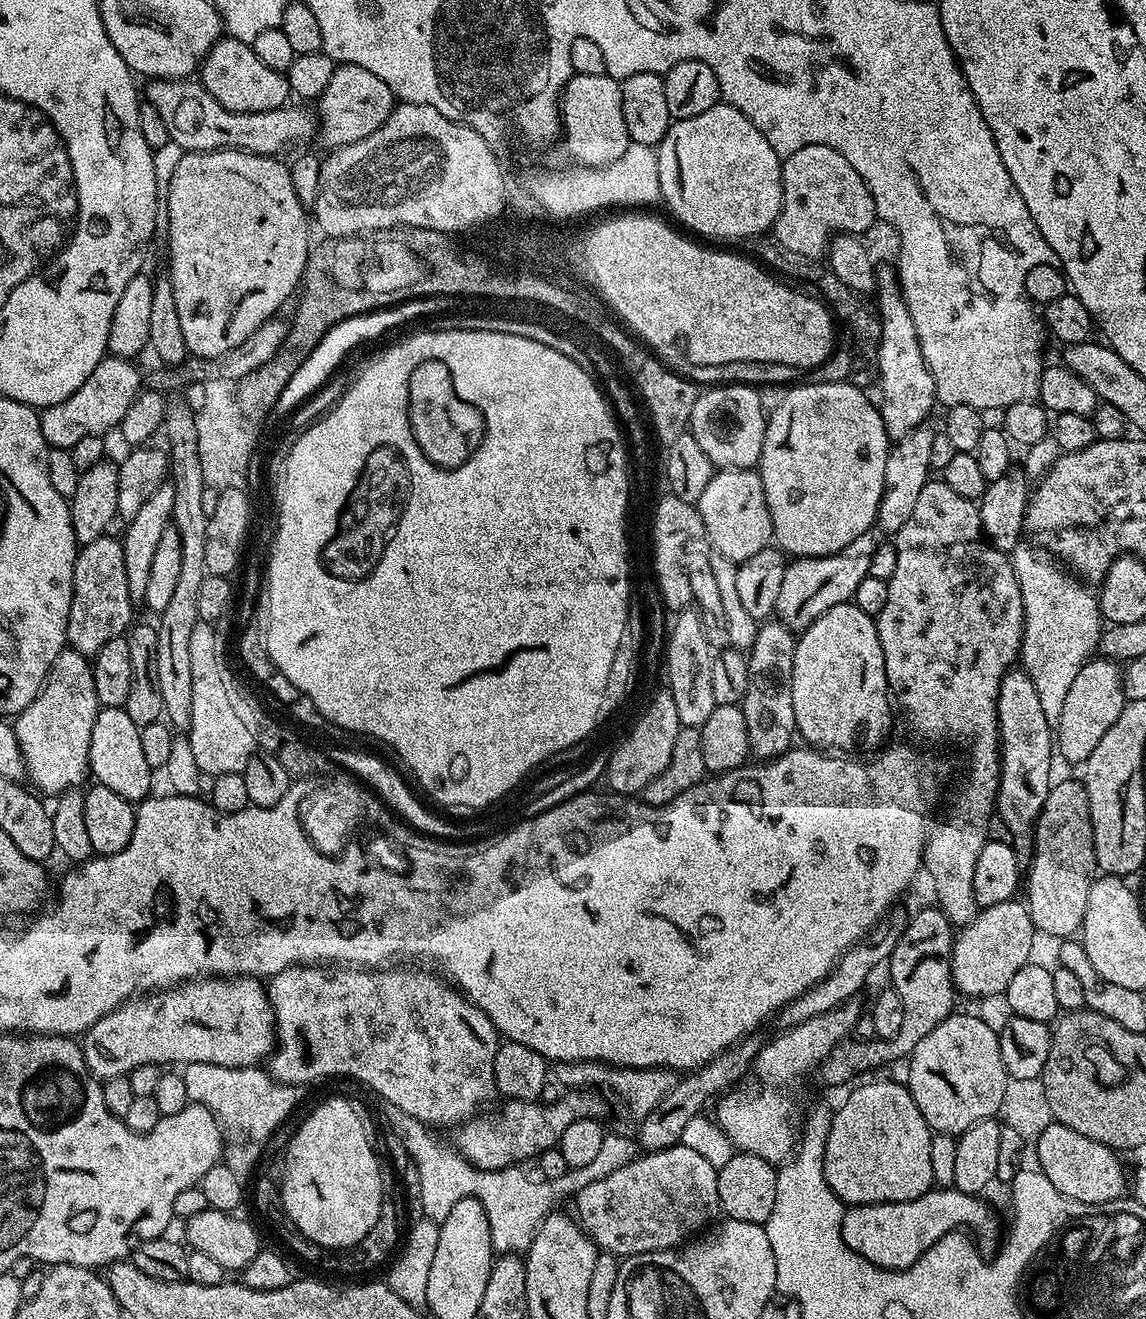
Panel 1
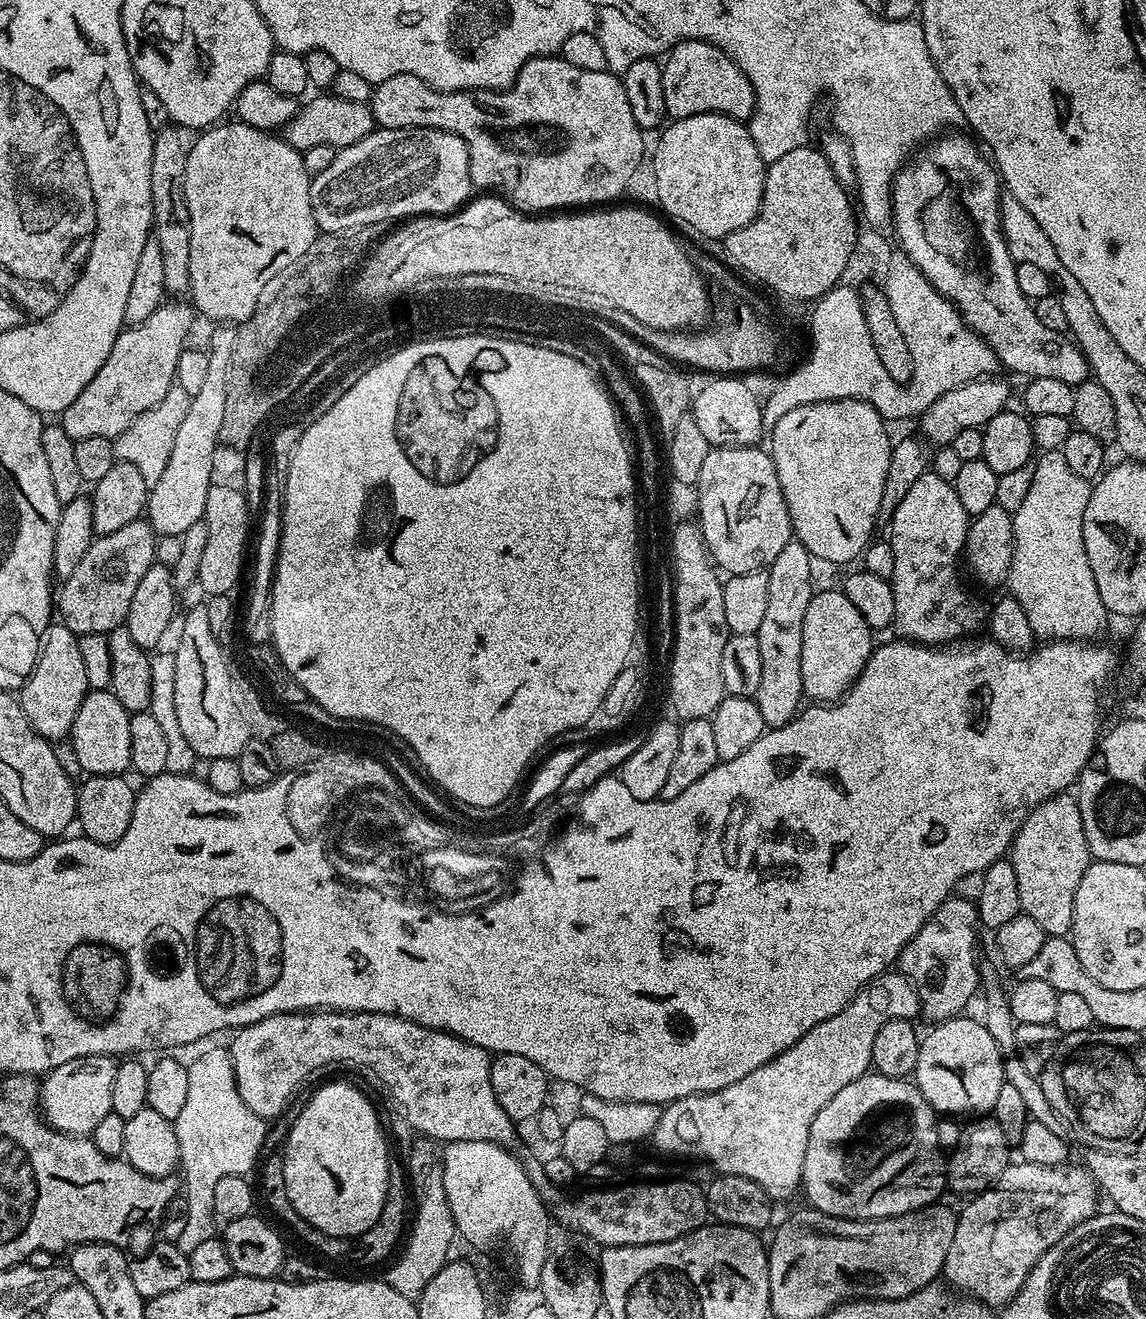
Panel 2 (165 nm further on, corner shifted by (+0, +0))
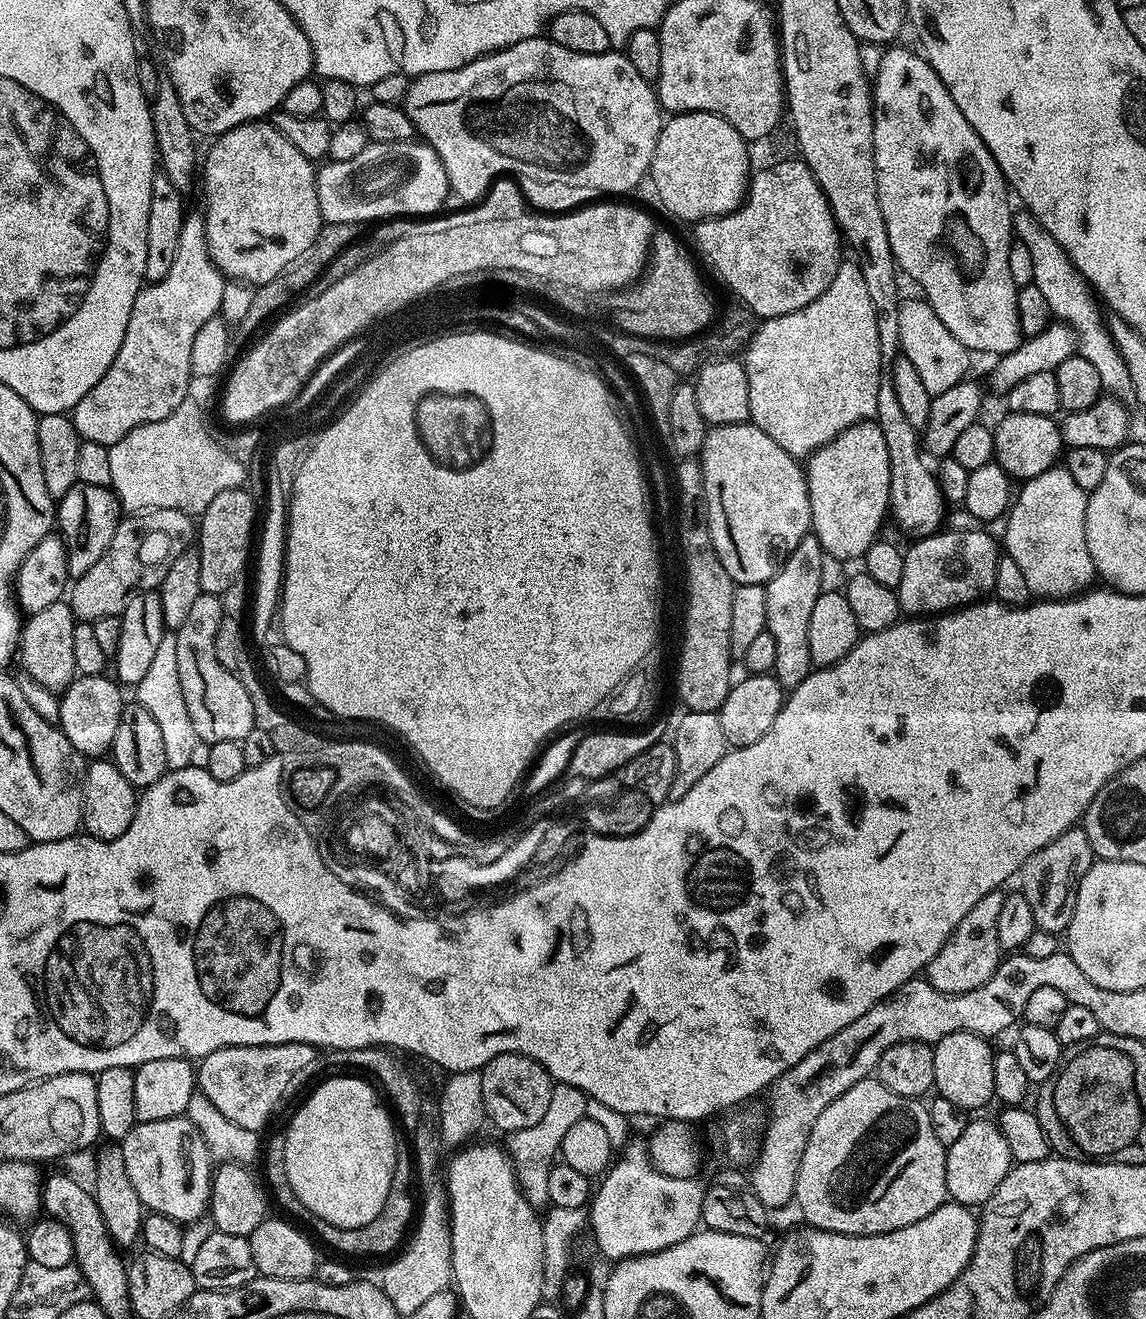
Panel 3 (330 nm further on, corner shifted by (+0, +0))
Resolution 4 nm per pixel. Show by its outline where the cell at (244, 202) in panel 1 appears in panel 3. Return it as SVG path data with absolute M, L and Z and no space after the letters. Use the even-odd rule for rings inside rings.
M270 122L239 124L228 132L220 133L211 141L211 144L212 149L209 150L208 157L205 160L203 157L202 160L202 172L204 168L204 209L202 209L202 215L206 230L206 246L210 258L214 262L214 266L218 266L220 273L228 280L242 280L245 284L253 286L270 282L283 268L290 266L290 262L294 262L294 258L298 258L298 254L303 254L310 247L310 242L314 242L318 230L322 227L318 190L316 189L317 169L314 167L313 161L308 160L306 154L302 154L302 150L298 150L298 146L290 146L290 142L286 142L286 138L282 138L282 134Z

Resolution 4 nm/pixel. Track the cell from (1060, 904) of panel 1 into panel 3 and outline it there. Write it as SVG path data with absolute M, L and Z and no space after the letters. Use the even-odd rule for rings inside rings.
M1083 827L1066 830L1054 842L1042 846L1020 868L1018 873L1019 891L1023 892L1026 902L1030 902L1030 911L1034 913L1034 922L1041 932L1067 933L1070 918L1074 914L1074 902L1078 898L1078 886L1094 863L1090 838L1086 838Z

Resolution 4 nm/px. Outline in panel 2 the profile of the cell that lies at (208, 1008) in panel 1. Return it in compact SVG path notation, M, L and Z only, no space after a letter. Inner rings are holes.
M110 1056L74 1058L43 1077L40 1086L40 1107L51 1128L71 1136L91 1137L94 1126L112 1112L110 1102L117 1061Z

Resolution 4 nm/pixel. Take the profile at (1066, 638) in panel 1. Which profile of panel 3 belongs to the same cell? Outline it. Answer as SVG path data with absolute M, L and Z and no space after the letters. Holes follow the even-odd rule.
M1064 466L1046 470L1019 485L1018 495L1003 521L1002 548L1018 562L1033 597L1063 600L1093 583L1096 567L1086 544L1087 505L1088 493L1074 482Z

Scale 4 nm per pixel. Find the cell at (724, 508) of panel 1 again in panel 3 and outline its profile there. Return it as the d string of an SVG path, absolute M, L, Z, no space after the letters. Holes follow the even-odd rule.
M751 422L747 424L717 424L709 427L708 436L704 439L704 447L700 449L698 459L700 461L700 469L704 475L704 507L708 510L710 538L712 539L714 550L722 562L722 566L726 566L726 574L730 574L732 583L735 585L767 585L768 581L772 579L772 575L776 573L777 567L783 561L784 557L791 554L794 546L798 546L798 542L802 542L804 536L809 535L812 526L808 478L801 461L797 457L786 454L786 450L782 450L782 446L778 446L778 442L774 442L774 438L770 438L770 434L766 434L758 425Z

